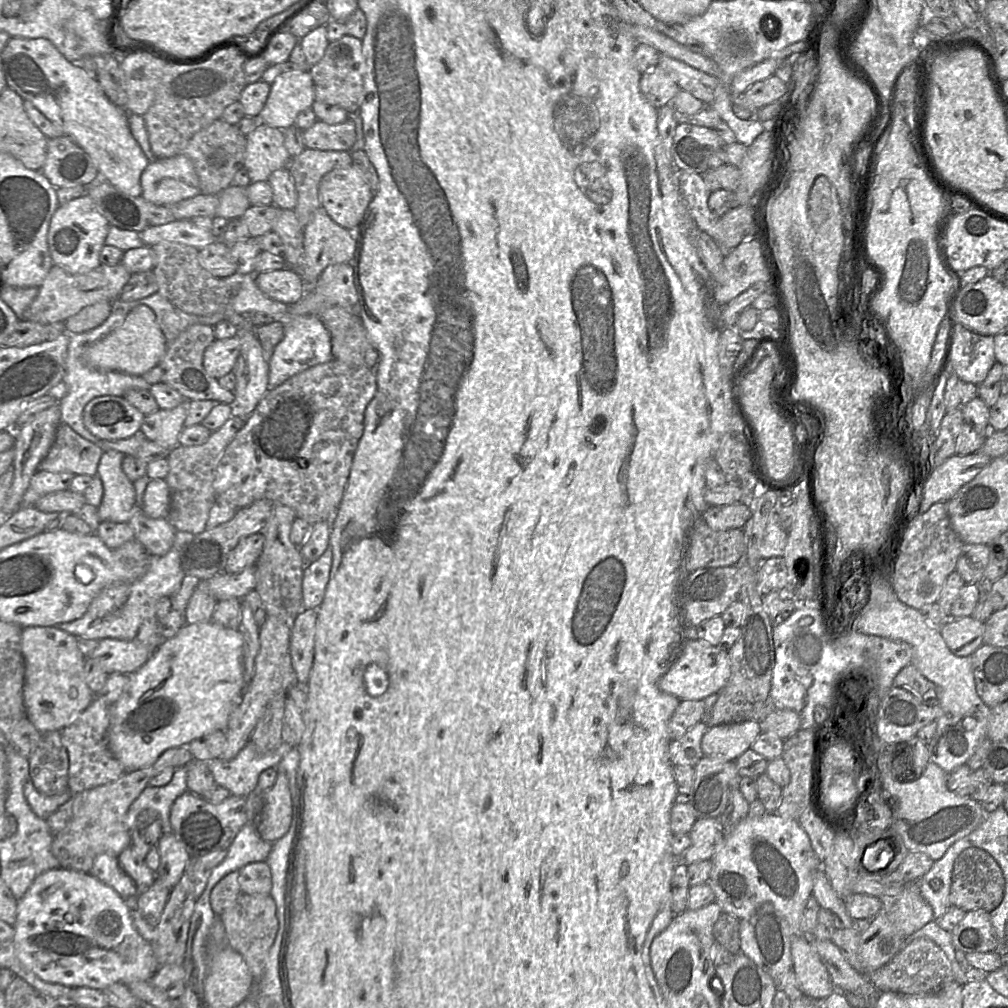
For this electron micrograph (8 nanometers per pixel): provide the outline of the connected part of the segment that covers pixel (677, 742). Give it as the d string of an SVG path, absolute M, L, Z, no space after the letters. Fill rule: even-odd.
M702 721L691 727L682 737L671 740L669 756L673 765L695 767L704 757L701 740L709 728Z

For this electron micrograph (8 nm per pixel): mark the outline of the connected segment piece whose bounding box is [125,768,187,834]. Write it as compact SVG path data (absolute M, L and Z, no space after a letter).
M176 769L171 781L165 786L151 786L143 790L129 807L125 816L125 825L132 830L141 812L154 810L162 824L163 833L172 831L170 811L175 800L187 791L187 769Z

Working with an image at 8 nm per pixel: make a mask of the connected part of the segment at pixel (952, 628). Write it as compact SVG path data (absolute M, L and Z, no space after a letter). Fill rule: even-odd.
M952 617L940 629L940 633L953 654L965 657L984 644L985 622L969 617Z

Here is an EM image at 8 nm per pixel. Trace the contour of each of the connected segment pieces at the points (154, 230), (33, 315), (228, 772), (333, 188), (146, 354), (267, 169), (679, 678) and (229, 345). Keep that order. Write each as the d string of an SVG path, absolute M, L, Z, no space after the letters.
M174 220L166 224L151 226L138 232L138 235L147 246L175 242L201 249L219 240L211 231L197 227L191 220Z
M122 263L100 264L95 269L82 274L69 274L61 267L53 265L39 287L38 295L20 320L39 323L65 322L86 306L100 301L112 302L118 298L131 275Z
M249 741L231 760L213 758L205 762L218 786L226 788L231 796L246 797L258 789L259 775L276 767L291 745L282 742L276 749L261 753Z
M352 166L333 169L319 184L321 206L337 224L350 231L364 220L374 194L365 178Z
M138 305L128 313L121 326L85 347L85 361L102 371L142 376L159 366L166 351L166 342L154 312L145 305Z
M260 124L246 135L246 141L243 166L251 182L267 181L274 171L289 168L291 157L282 129Z
M687 627L687 630L682 630L683 635L677 642L678 656L658 682L661 691L675 696L680 701L703 700L717 694L730 677L728 650L699 639L695 628Z
M237 335L228 339L215 339L204 351L205 371L215 379L229 374L232 372L240 350L241 345Z

